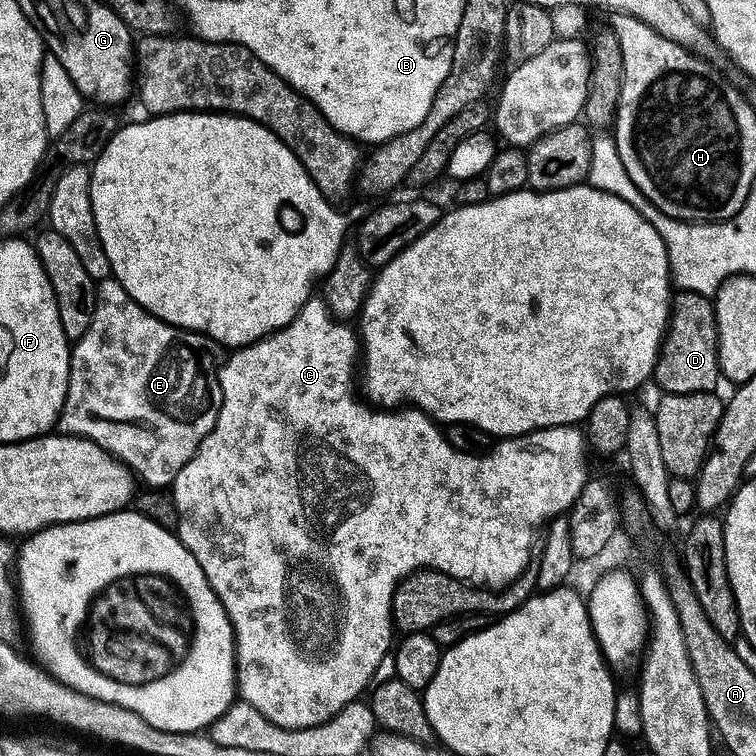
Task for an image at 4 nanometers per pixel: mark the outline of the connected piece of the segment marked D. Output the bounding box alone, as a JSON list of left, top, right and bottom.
[654,292,722,395]

